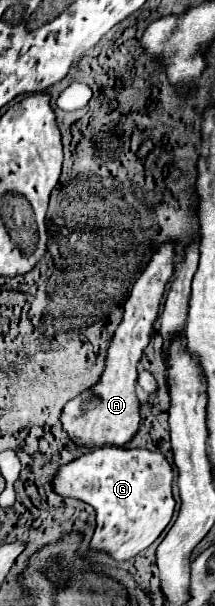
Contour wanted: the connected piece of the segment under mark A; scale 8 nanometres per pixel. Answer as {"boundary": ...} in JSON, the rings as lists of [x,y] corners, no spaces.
{"boundary":[[[169,243],[161,245],[159,251],[153,255],[149,267],[143,271],[143,275],[137,279],[135,287],[131,289],[131,295],[125,305],[125,315],[121,325],[117,327],[111,347],[105,361],[105,371],[101,379],[85,389],[83,393],[75,395],[61,413],[61,425],[63,431],[69,435],[69,439],[75,445],[85,447],[103,447],[103,445],[115,445],[123,447],[127,441],[133,439],[133,435],[139,429],[141,413],[139,413],[139,397],[137,397],[137,365],[143,355],[143,349],[149,345],[149,337],[153,331],[153,321],[157,319],[159,301],[165,291],[165,283],[173,275],[173,247]]]}

